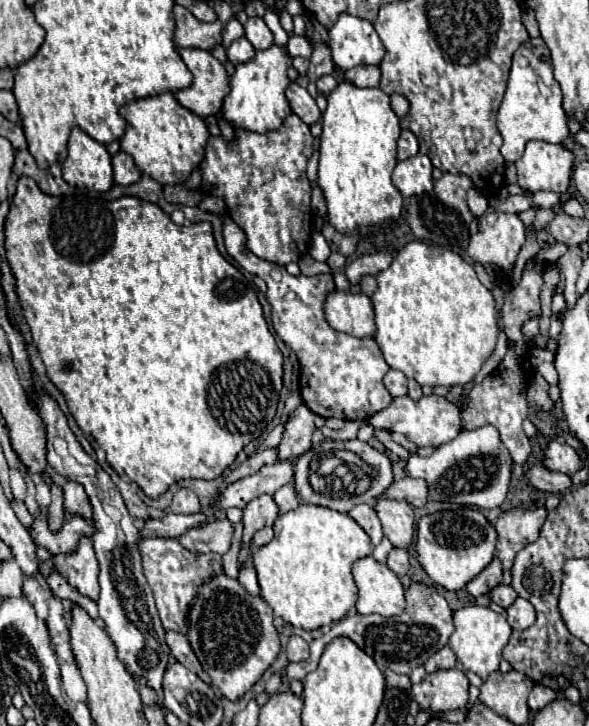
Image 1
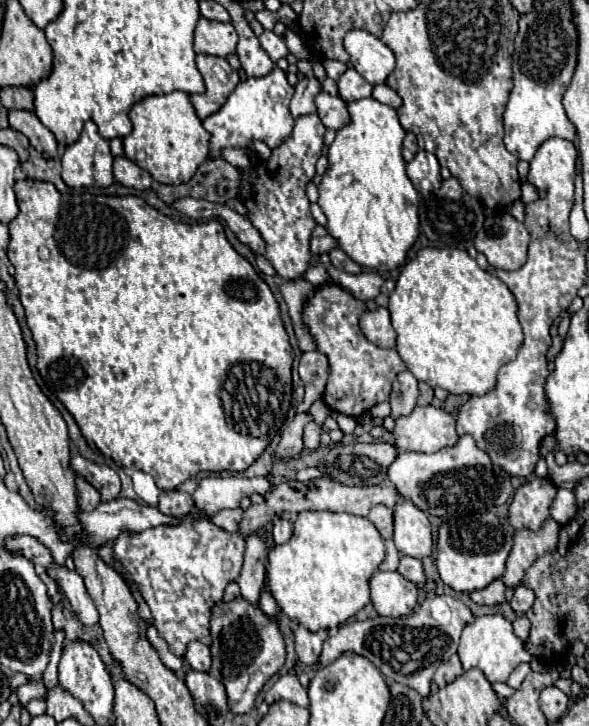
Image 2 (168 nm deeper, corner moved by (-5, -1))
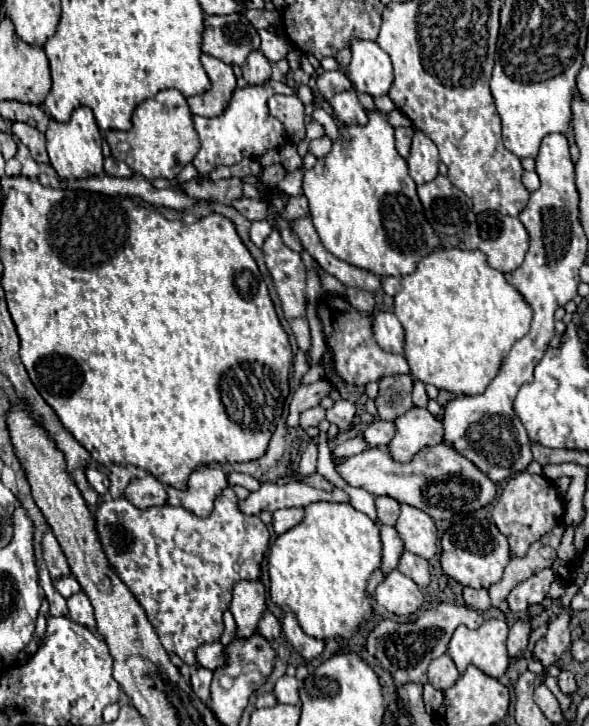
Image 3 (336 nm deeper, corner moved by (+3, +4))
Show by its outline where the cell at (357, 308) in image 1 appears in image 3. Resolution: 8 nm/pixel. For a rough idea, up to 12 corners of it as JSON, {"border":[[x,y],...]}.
{"border":[[376,311],[372,337],[380,349],[404,353],[404,329],[394,313]]}

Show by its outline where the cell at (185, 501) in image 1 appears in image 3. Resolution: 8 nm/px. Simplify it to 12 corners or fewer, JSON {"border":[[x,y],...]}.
{"border":[[148,473],[126,487],[126,499],[138,509],[164,505],[164,485]]}

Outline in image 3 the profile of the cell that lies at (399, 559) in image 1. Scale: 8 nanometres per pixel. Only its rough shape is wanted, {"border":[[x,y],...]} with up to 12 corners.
{"border":[[404,551],[398,571],[428,587],[428,561]]}

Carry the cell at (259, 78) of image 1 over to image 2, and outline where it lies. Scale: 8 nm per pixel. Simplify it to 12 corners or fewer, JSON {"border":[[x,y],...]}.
{"border":[[274,68],[236,86],[202,126],[210,158],[292,134],[294,88]]}

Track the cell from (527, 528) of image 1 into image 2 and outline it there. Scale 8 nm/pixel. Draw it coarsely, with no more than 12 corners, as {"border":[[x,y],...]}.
{"border":[[560,524],[516,532],[502,582],[516,590],[526,570],[556,550]]}

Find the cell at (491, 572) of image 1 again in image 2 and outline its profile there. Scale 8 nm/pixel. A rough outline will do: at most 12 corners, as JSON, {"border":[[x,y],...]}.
{"border":[[504,582],[470,592],[476,604],[486,606],[504,602]]}

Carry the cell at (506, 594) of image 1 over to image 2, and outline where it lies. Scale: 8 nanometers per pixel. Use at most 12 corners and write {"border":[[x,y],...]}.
{"border":[[518,586],[512,610],[518,616],[526,614],[534,604],[534,592],[528,586]]}

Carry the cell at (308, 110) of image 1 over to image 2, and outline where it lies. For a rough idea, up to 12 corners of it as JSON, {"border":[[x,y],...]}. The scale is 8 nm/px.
{"border":[[328,92],[316,96],[316,108],[326,128],[350,124],[346,102]]}

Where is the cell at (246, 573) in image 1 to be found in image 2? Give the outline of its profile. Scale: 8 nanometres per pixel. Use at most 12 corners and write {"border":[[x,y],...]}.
{"border":[[264,590],[260,596],[260,610],[266,616],[278,616],[280,608]]}

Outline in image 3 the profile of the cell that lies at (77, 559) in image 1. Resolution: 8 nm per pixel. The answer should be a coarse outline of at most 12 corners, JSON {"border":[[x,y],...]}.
{"border":[[86,593],[68,599],[70,619],[94,629],[94,611]]}

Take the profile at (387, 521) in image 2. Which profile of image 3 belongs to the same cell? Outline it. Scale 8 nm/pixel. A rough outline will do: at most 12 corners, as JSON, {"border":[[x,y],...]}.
{"border":[[376,497],[380,525],[394,525],[400,503],[392,497]]}

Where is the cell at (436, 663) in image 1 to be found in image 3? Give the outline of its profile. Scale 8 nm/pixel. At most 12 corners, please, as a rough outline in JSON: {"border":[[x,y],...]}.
{"border":[[448,655],[428,667],[428,683],[448,689],[458,679],[458,669]]}

